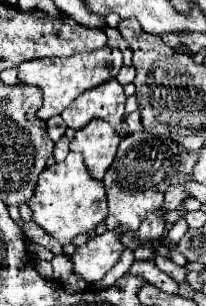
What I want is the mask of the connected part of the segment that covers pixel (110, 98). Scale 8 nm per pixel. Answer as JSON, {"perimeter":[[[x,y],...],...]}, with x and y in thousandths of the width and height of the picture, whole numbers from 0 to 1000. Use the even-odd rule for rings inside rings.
{"perimeter":[[[534,258],[534,271],[495,271],[495,284],[456,284],[437,297],[408,297],[359,324],[359,337],[301,369],[301,389],[340,422],[398,422],[437,389],[515,389],[563,435],[602,441],[602,291],[563,258]]]}

